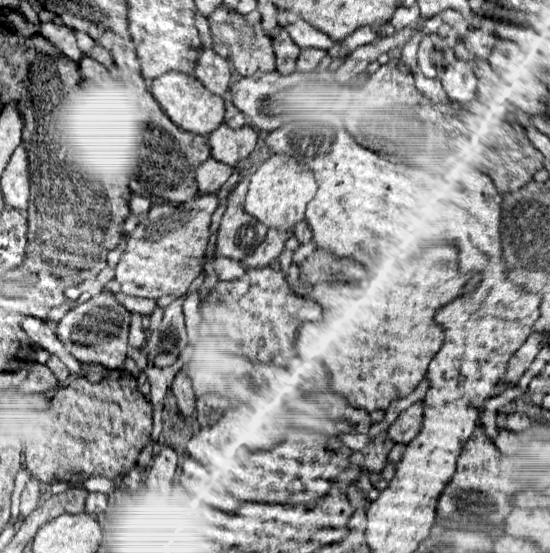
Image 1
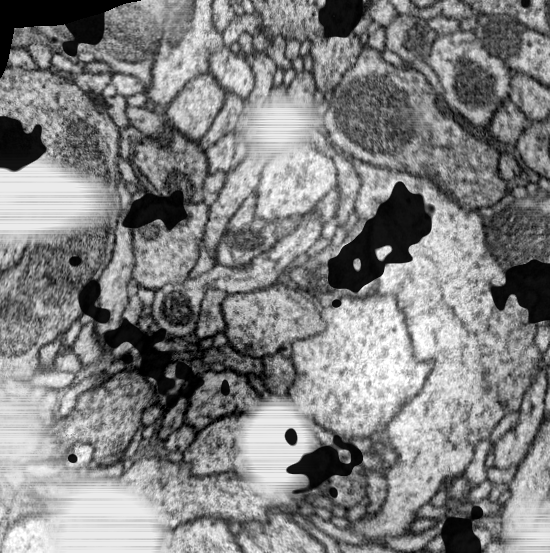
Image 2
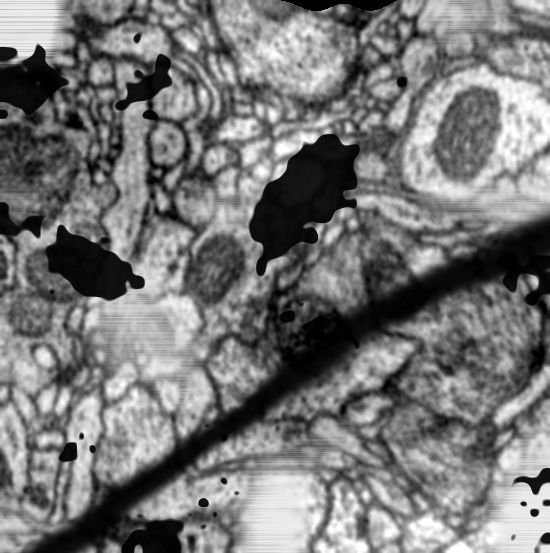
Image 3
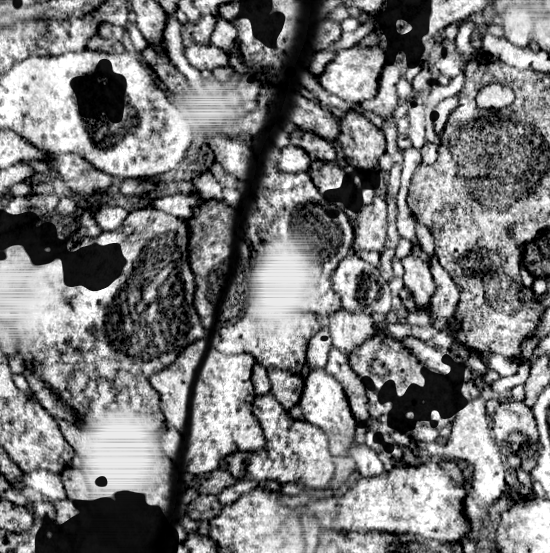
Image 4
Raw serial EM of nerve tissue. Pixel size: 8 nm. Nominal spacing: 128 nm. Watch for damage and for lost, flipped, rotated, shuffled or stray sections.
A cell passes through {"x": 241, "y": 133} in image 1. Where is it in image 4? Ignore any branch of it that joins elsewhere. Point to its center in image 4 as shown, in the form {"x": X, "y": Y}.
{"x": 319, "y": 149}

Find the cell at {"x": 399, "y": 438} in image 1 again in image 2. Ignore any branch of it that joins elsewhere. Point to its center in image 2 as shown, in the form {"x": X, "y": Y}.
{"x": 378, "y": 488}

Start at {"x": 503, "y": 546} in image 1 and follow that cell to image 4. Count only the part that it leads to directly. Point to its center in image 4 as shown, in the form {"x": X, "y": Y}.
{"x": 25, "y": 431}

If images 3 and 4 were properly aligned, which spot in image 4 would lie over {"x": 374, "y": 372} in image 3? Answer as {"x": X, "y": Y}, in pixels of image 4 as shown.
{"x": 174, "y": 414}

